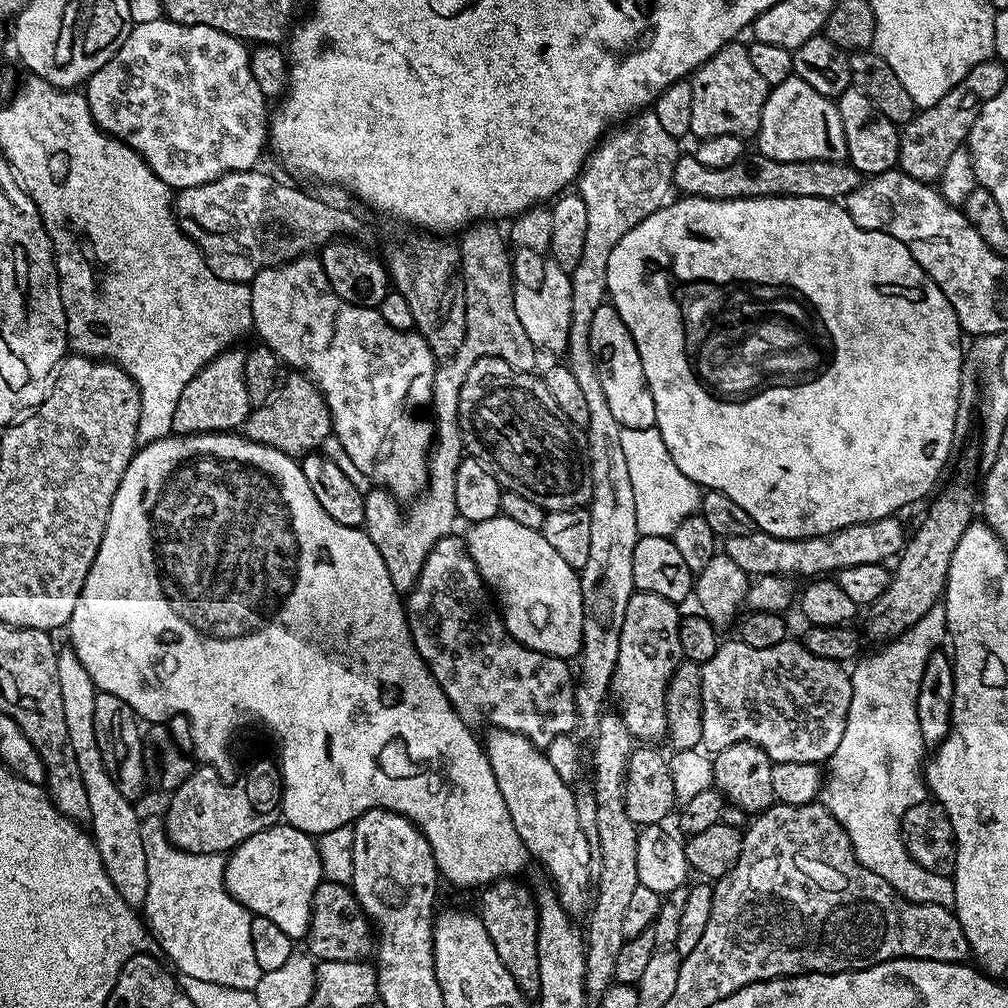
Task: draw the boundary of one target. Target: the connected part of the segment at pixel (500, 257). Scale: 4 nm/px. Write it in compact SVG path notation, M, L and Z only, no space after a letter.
M477 222L463 229L459 237L461 240L458 240L460 274L464 278L466 338L462 338L462 346L458 346L453 356L437 367L432 383L430 412L434 417L434 439L428 458L428 486L416 502L420 504L404 513L400 509L401 501L386 489L372 486L364 492L363 530L370 542L378 546L378 554L382 554L386 570L390 570L390 582L394 582L396 591L401 594L411 592L422 574L422 566L430 550L440 541L440 537L453 535L455 528L452 527L458 524L454 478L458 474L458 466L466 458L464 439L460 433L458 394L470 366L474 366L474 362L483 356L497 356L519 372L532 372L535 369L538 350L530 338L526 338L526 330L522 330L522 322L518 322L518 314L514 310L514 279L512 260L508 257L509 245L505 233L503 236L492 224L495 223Z

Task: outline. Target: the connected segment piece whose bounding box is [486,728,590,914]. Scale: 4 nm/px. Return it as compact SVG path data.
M492 728L489 733L486 739L488 761L494 770L498 790L502 790L506 810L510 810L514 830L518 830L518 838L522 838L528 847L531 859L535 863L537 860L556 883L554 891L560 904L569 913L576 914L584 904L584 891L590 888L590 851L586 837L578 826L573 785L558 778L547 755L522 734L505 728Z

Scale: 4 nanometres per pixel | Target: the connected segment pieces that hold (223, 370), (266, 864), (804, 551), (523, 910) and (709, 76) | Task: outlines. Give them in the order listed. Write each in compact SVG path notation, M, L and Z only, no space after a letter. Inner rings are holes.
M233 346L214 357L204 368L200 368L186 390L178 397L178 406L174 406L172 432L178 436L200 436L204 432L235 433L243 429L246 418L253 410L253 402L246 394L244 381L245 349Z
M287 822L269 823L258 834L250 834L224 861L224 885L227 892L247 908L252 916L270 918L293 942L307 937L314 890L324 879L316 840Z
M899 515L868 520L865 524L846 526L832 533L831 537L811 536L810 538L778 538L753 530L750 534L727 537L722 544L723 555L735 562L749 578L758 576L795 577L795 572L808 578L824 578L846 570L850 566L863 564L884 564L899 557L906 543L906 531Z
M516 878L493 880L481 891L484 893L480 896L478 915L482 926L486 926L486 934L490 934L490 942L494 942L494 950L498 950L498 958L502 958L502 966L510 970L510 978L514 978L520 993L536 998L540 995L538 909L533 889L520 882Z
M740 42L722 46L718 54L714 54L697 68L690 77L693 88L691 99L690 126L691 135L696 138L721 136L730 134L741 138L755 137L762 122L762 106L766 102L770 85L766 78L756 72L750 62L747 47Z

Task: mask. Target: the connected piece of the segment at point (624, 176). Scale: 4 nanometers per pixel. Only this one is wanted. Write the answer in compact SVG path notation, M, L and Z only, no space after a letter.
M644 110L639 114L633 115L623 126L609 131L607 135L601 139L600 143L596 145L595 152L593 152L592 155L585 160L584 170L578 177L578 194L582 198L582 202L586 202L586 246L582 246L582 258L578 258L578 266L570 274L572 277L572 321L570 322L570 334L568 335L566 363L570 371L574 374L574 378L578 381L578 387L582 389L582 394L586 397L586 407L590 410L590 422L588 423L588 427L586 429L586 435L588 437L588 457L592 463L592 470L590 473L592 478L592 502L587 505L588 513L590 514L590 558L586 558L586 566L582 566L578 570L580 589L582 590L582 610L584 611L584 642L578 657L580 672L578 668L578 679L575 681L576 714L582 721L582 724L585 724L585 726L588 727L588 730L595 729L597 720L600 719L606 708L606 705L604 705L604 699L607 701L610 696L612 675L614 674L616 663L618 662L618 650L620 649L620 639L622 638L622 622L626 618L626 602L630 602L630 598L636 588L636 583L634 582L634 546L641 538L640 531L638 530L638 514L634 514L634 485L630 482L630 470L626 467L626 457L622 450L622 434L620 433L621 426L618 422L618 418L614 418L614 413L610 411L610 405L606 403L606 393L602 391L602 382L598 382L598 370L596 369L596 363L592 357L592 351L590 350L590 322L594 318L594 310L598 310L598 306L605 303L606 300L606 293L608 290L608 283L606 282L606 266L610 262L610 250L614 250L614 246L618 246L618 242L622 242L622 238L630 230L634 230L634 226L638 226L638 222L642 222L647 216L654 214L659 210L659 208L662 208L665 204L669 203L670 197L674 192L672 187L674 166L682 154L682 148L679 148L679 146L681 145L678 143L676 138L671 137L670 134L666 134L665 129L661 123L658 122L658 118L655 116L654 112L652 110Z

